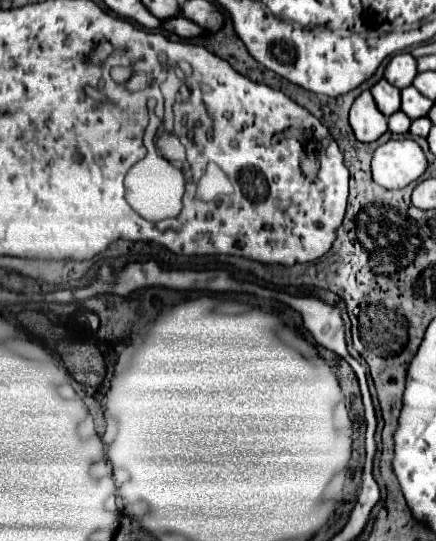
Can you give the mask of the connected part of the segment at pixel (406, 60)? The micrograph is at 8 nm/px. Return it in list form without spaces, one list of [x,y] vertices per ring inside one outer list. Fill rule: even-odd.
[[[402,52],[402,54],[396,54],[386,70],[384,70],[384,78],[394,84],[396,88],[406,88],[412,84],[412,80],[416,78],[418,74],[418,68],[416,68],[416,58],[412,58],[410,52]]]

